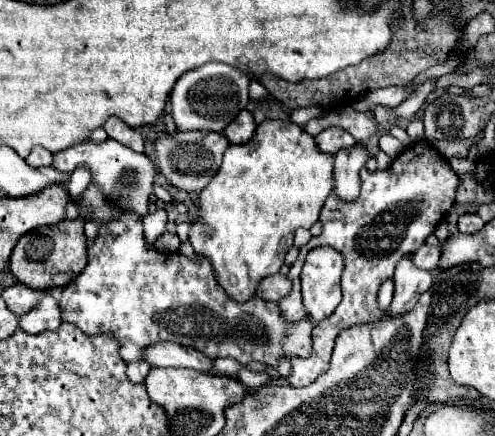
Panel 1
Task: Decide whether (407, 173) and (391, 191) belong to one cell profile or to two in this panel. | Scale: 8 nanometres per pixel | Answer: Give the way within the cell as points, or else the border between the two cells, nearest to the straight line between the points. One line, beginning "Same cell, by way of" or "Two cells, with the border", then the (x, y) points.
Same cell, by way of (394, 191)

